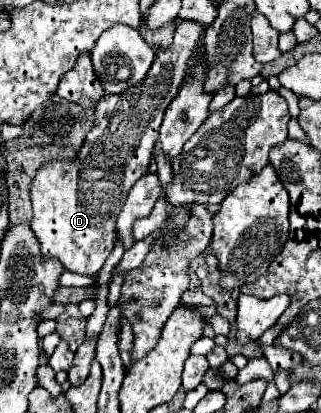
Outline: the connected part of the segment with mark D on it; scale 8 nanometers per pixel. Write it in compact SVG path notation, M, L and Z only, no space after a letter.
M178 20L172 44L156 52L156 60L144 80L120 94L106 94L96 104L94 128L88 132L76 160L52 162L38 170L30 196L34 208L32 230L40 242L42 258L58 258L64 270L82 276L100 272L114 248L114 222L126 204L126 194L148 170L162 116L184 82L188 60L204 30L198 22Z

